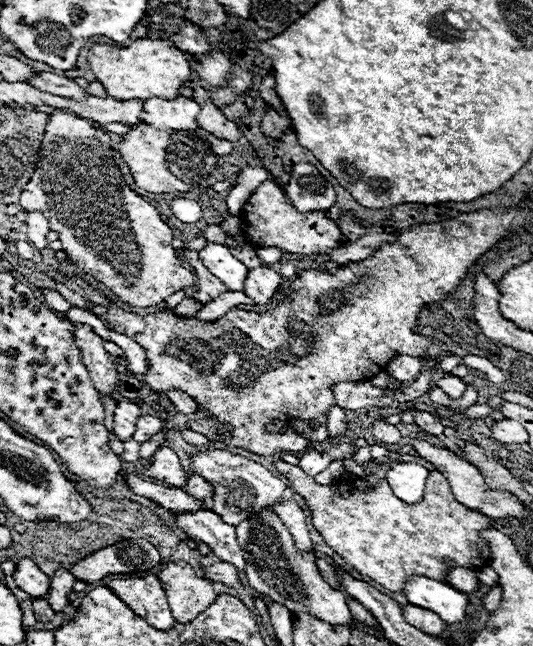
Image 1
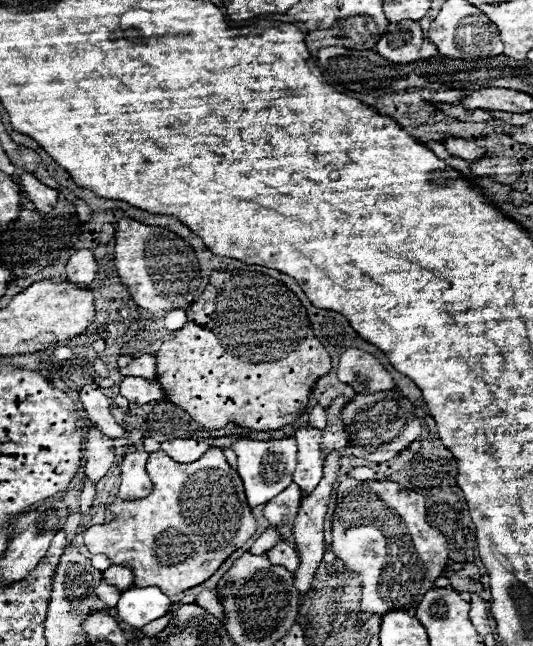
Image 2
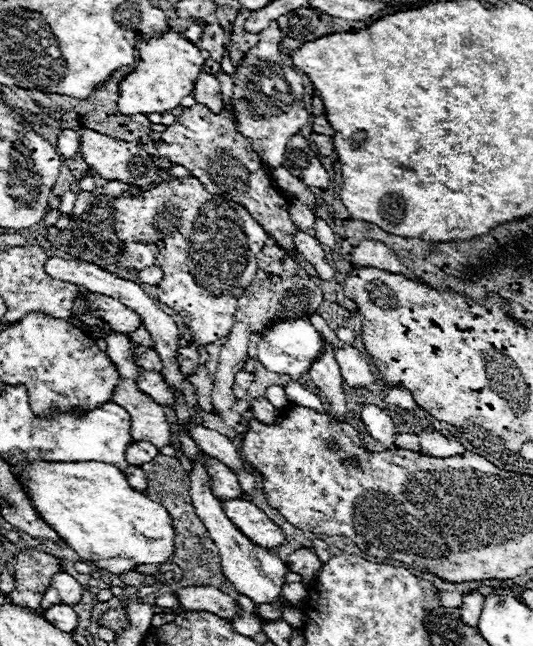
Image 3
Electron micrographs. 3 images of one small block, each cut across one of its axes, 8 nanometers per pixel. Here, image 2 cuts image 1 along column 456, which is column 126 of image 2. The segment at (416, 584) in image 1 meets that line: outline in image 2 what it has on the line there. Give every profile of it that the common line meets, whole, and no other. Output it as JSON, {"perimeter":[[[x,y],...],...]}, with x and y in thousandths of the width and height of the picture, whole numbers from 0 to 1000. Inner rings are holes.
{"perimeter":[[[293,907],[233,913],[221,929],[221,950],[233,963],[270,972],[274,966],[311,954],[323,944],[323,929]]]}

